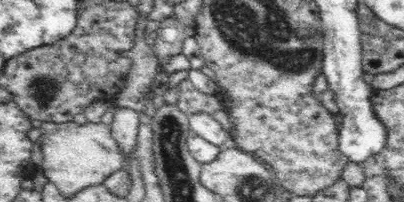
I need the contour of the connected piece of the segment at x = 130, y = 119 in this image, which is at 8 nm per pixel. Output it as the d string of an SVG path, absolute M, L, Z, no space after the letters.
M117 106L110 126L114 138L129 158L137 144L140 127L138 113L129 107Z

